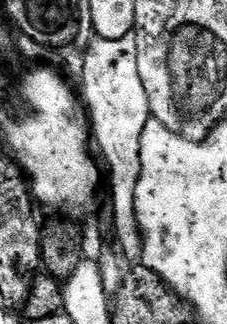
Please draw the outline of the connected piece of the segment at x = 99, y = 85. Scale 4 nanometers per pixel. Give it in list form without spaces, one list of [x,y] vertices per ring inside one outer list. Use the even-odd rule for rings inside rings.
[[[131,33],[121,39],[94,37],[92,41],[83,60],[83,92],[81,88],[81,96],[88,110],[88,119],[94,141],[96,138],[111,172],[111,186],[115,191],[121,192],[119,206],[125,210],[125,226],[127,226],[125,230],[131,230],[127,234],[131,234],[131,238],[135,238],[133,234],[136,234],[136,232],[133,232],[133,225],[137,223],[135,192],[141,174],[141,134],[144,133],[145,126],[151,119],[148,95],[145,94],[145,86],[142,85],[141,74],[138,69],[136,36]]]

